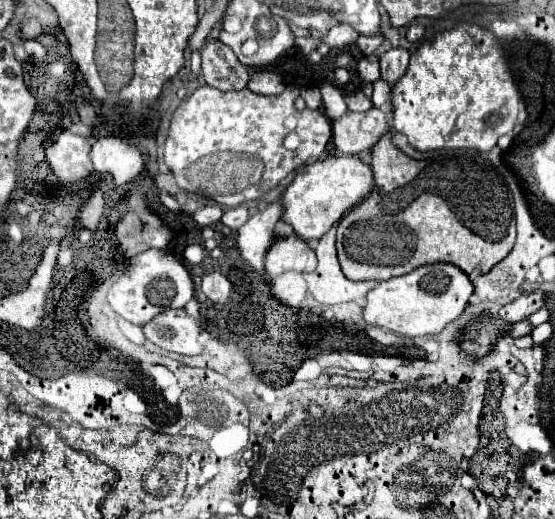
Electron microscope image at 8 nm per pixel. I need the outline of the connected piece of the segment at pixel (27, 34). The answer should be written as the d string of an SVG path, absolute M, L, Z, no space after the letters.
M28 18L26 20L26 24L22 26L22 38L24 40L34 40L34 38L38 38L42 34L42 26L40 26L40 22L36 20L36 18Z

